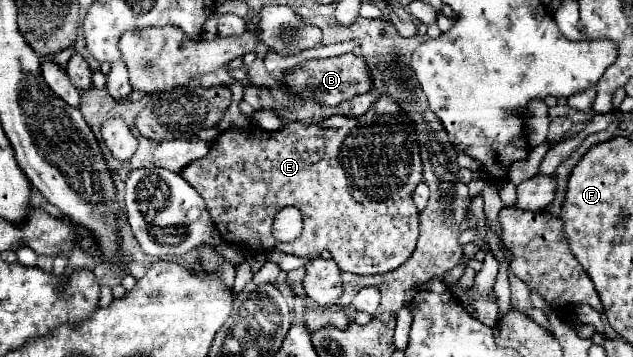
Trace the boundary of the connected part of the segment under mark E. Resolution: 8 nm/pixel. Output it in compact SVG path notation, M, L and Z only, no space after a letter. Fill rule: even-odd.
M381 95L371 109L361 115L361 117L345 117L345 115L335 115L331 117L331 121L323 121L323 123L311 123L311 125L303 125L301 121L291 121L285 127L281 127L279 131L263 131L259 127L253 127L249 131L223 131L209 147L209 153L197 161L193 161L191 165L187 165L183 169L183 179L205 199L207 203L207 211L211 213L215 225L219 227L225 243L229 245L237 245L245 255L255 255L255 253L263 253L269 249L277 249L289 255L309 255L309 257L317 257L321 255L323 249L333 251L333 259L337 261L341 271L349 271L349 273L357 273L357 275L377 275L377 273L387 273L387 271L395 271L397 267L401 267L415 251L417 245L417 237L419 237L419 211L413 205L413 189L421 183L423 179L423 163L419 157L419 143L417 143L417 135L415 135L415 125L409 119L409 115L401 109L401 105L397 101L393 101L393 97L389 95ZM283 207L297 207L301 211L303 217L303 231L301 231L301 239L295 239L293 243L281 243L273 237L271 233L271 225L273 219L277 215L277 211L281 211Z

